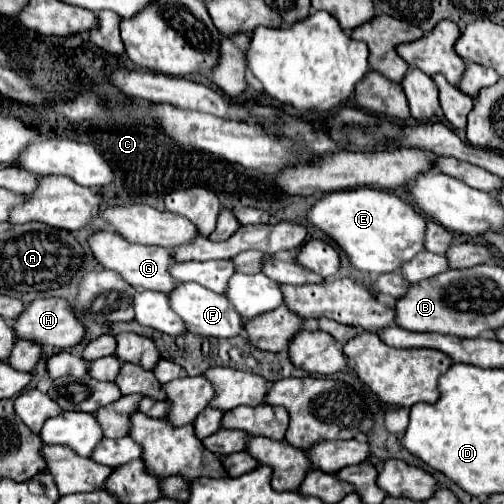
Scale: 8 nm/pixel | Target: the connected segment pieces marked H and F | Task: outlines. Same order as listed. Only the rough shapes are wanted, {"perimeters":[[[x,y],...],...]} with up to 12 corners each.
{"perimeters":[[[63,298],[33,300],[17,338],[61,350],[85,336]],[[179,284],[171,308],[187,330],[233,338],[245,328],[225,294]]]}

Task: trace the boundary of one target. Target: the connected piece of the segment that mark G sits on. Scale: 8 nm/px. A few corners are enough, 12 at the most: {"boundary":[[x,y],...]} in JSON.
{"boundary":[[115,232],[89,238],[103,268],[137,290],[177,284],[169,248],[131,244]]}

